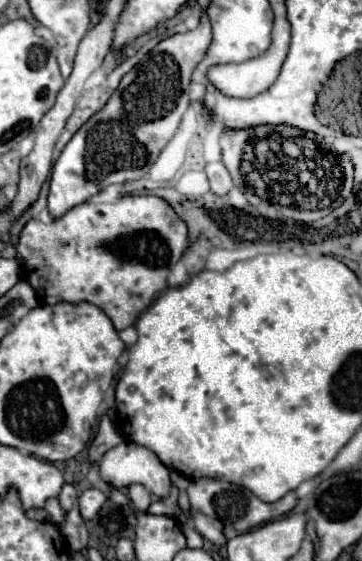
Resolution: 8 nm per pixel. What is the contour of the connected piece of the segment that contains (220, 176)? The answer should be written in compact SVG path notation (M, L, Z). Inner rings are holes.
M217 161L217 163L209 163L207 169L205 169L207 177L209 177L209 183L211 183L211 191L215 195L227 195L231 189L233 189L233 179L227 171L227 167Z

